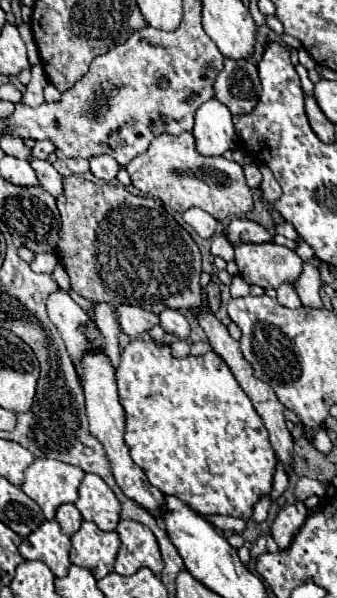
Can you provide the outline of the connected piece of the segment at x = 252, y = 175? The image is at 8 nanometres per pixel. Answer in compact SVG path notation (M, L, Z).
M255 163L246 164L243 166L244 175L246 177L247 185L251 188L258 188L262 181L262 174Z

